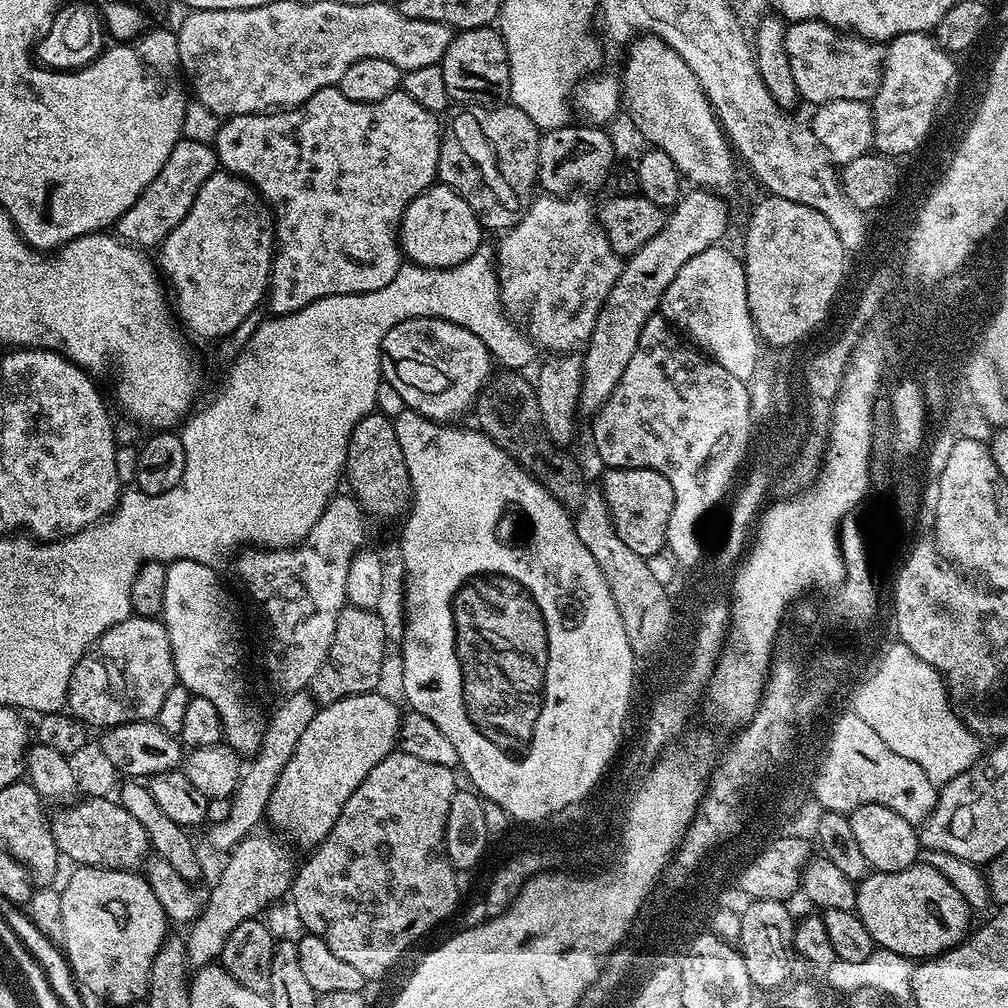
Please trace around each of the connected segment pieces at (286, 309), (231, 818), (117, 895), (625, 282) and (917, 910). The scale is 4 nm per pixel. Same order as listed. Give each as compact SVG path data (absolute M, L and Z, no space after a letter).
M339 87L323 88L318 90L318 94L314 94L306 102L302 102L297 108L286 108L283 110L273 110L271 112L251 112L245 116L230 116L221 123L218 134L214 141L216 150L216 159L219 167L225 172L232 172L235 176L241 176L243 180L247 180L261 196L264 197L269 208L272 209L274 223L276 226L276 250L272 258L272 278L270 281L270 291L266 296L267 307L272 307L271 310L275 315L285 316L291 312L302 310L306 306L310 306L310 302L321 300L327 296L345 296L346 294L362 294L370 290L378 290L382 286L386 286L386 282L390 282L390 278L394 278L394 274L398 274L400 265L402 263L402 249L400 246L400 223L404 217L406 206L410 206L410 202L414 202L414 198L418 198L418 194L422 194L427 188L431 188L438 176L438 169L440 166L440 137L442 135L442 124L439 124L437 113L431 112L425 106L415 101L410 94L403 90L391 92L386 98L382 98L378 102L350 102L350 98L346 98L346 94L340 92Z
M307 691L287 693L281 700L284 701L273 710L272 717L270 715L267 717L260 749L247 761L240 784L230 797L232 802L230 814L222 822L207 825L208 844L212 848L217 848L221 854L231 852L242 838L257 831L259 824L256 823L265 819L270 794L274 790L278 774L282 772L286 762L292 757L294 746L298 746L298 738L302 738L302 733L306 731L306 726L310 726L318 710L316 701Z
M76 866L71 869L73 872L69 874L68 881L62 884L60 888L60 897L62 898L62 951L67 957L68 964L71 968L72 975L75 976L75 982L81 989L92 991L93 997L107 1000L109 1005L116 1004L132 1004L135 1000L143 1001L148 990L148 971L154 962L154 954L158 954L158 950L162 946L162 942L169 935L170 921L158 898L155 897L154 890L148 885L145 877L139 871L123 872L122 870L114 870L113 868L85 868Z
M712 190L688 191L667 213L662 230L658 230L658 234L654 234L646 246L627 257L614 290L610 290L608 303L602 306L598 322L594 322L592 337L582 352L584 381L580 395L581 413L599 412L610 394L614 394L614 386L618 386L618 378L622 378L634 354L634 346L638 346L642 326L657 315L666 286L674 282L678 270L682 270L682 266L686 266L694 254L717 247L728 232L728 204L724 201L725 197Z
M917 862L906 870L897 872L877 872L859 881L856 890L856 906L854 909L860 917L862 926L870 930L870 938L877 949L893 951L894 954L907 958L931 958L939 956L941 952L948 952L956 947L961 940L969 935L968 923L974 915L966 898L955 889L946 877L929 864Z

